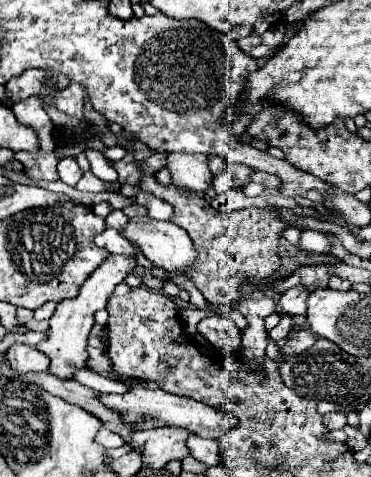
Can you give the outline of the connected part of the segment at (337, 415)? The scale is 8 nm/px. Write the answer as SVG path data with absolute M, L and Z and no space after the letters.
M329 412L323 416L323 426L327 430L341 430L347 424L347 418L343 412Z

